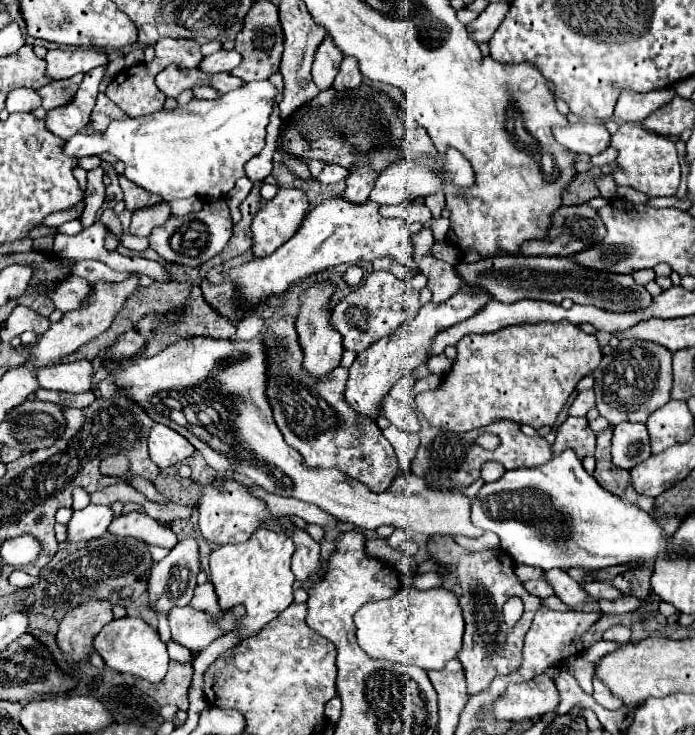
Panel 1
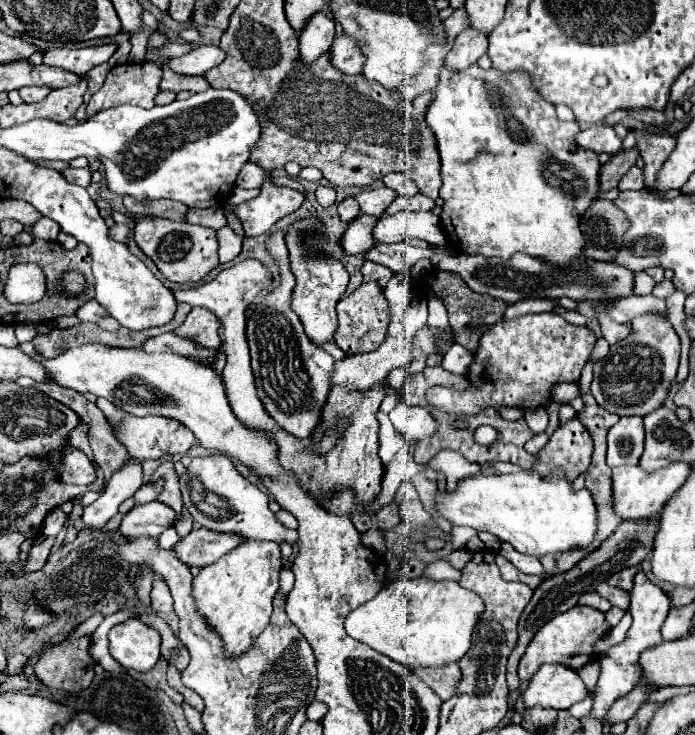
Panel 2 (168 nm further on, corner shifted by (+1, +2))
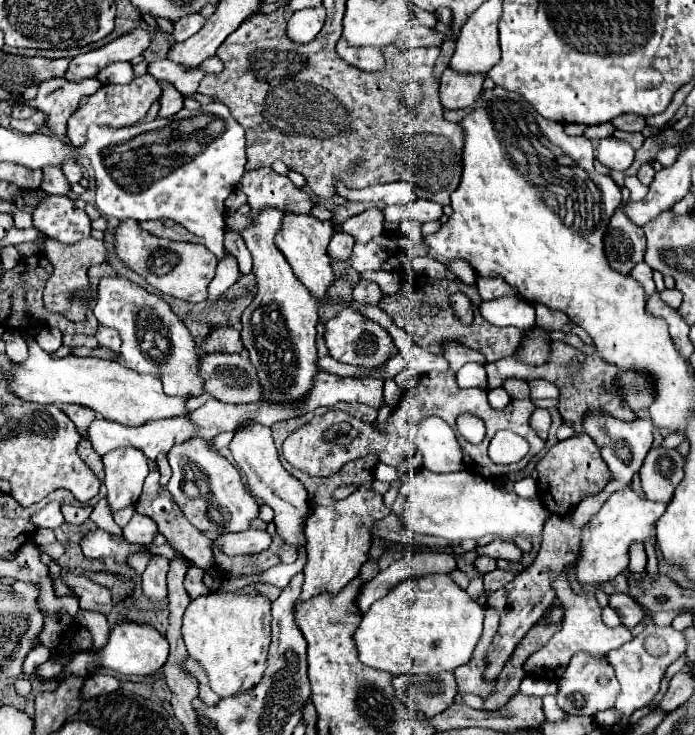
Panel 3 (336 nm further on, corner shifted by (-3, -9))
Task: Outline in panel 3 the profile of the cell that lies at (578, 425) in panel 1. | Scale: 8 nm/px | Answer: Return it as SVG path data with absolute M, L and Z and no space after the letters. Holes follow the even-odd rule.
M574 435L566 441L558 441L536 463L538 473L538 497L554 515L570 513L570 507L578 505L586 495L598 493L610 479L610 471L600 457L600 451L588 435Z

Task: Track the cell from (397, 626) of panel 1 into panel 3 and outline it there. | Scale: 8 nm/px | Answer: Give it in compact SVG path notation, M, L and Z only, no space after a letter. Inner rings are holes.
M426 575L420 579L406 579L396 585L386 597L376 601L362 617L360 627L354 633L358 659L374 669L388 671L392 675L404 673L444 673L466 665L472 659L476 643L482 637L484 609L476 605L464 589L460 589L448 575Z

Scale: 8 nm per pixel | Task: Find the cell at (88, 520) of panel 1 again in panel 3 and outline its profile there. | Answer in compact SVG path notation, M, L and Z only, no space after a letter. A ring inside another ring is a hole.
M124 447L122 451L110 451L102 457L106 469L108 505L112 513L134 505L140 499L142 483L148 475L148 463L140 451L134 447Z

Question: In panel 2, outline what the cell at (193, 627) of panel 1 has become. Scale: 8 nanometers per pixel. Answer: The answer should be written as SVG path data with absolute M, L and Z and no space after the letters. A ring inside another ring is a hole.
M154 580L152 582L150 600L152 600L152 608L156 612L172 612L172 596L170 596L164 580Z

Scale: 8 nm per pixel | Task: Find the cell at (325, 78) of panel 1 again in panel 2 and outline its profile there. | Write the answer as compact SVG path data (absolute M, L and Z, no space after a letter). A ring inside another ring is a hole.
M316 12L304 32L298 36L300 42L300 56L306 64L314 62L320 54L324 54L334 42L334 22L326 12Z

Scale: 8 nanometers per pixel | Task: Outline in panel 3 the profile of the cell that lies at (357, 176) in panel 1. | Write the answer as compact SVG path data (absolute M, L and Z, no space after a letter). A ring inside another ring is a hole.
M340 229L334 233L330 245L328 245L328 253L336 259L336 261L348 261L352 255L352 247L354 247L354 237L348 233L342 233Z

